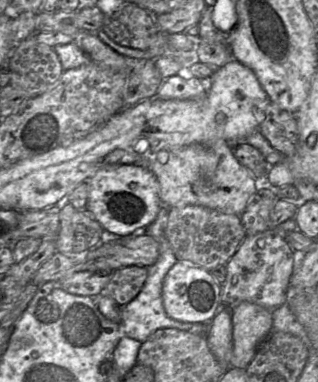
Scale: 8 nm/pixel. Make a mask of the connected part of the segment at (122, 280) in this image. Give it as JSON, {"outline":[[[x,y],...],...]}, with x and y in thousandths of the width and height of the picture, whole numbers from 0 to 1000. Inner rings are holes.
{"outline":[[[453,696],[384,699],[352,712],[318,770],[358,783],[374,798],[390,801],[431,775],[459,728],[462,702]]]}

